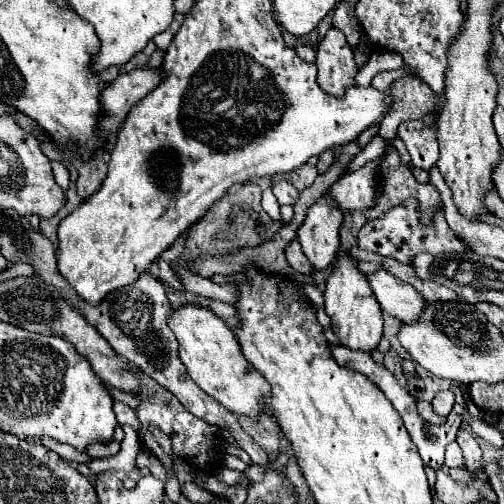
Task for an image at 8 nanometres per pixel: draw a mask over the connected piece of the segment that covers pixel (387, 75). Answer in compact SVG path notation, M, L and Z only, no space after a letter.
M402 68L392 70L392 72L378 72L378 74L372 78L372 86L374 86L376 90L386 92L388 86L390 86L396 78L402 78L402 76L412 76L412 72L406 72L406 70L402 70Z

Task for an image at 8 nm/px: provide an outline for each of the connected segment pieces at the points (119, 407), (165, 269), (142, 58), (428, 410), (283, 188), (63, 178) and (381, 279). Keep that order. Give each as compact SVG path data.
M116 402L114 412L116 412L116 418L118 418L118 424L130 424L138 432L140 420L136 420L136 414L134 414L134 410L130 406L126 406L122 402Z
M160 258L160 272L158 272L158 278L162 278L162 280L164 280L170 288L174 288L174 290L184 290L182 284L178 282L174 270L170 268L170 264L168 264L166 260L162 260L162 258Z
M148 42L148 46L140 52L140 54L136 54L132 60L128 60L124 66L120 66L118 70L120 72L130 72L132 68L140 68L142 64L148 64L148 60L150 60L150 56L152 56L152 52L156 50L156 44L154 42Z
M418 402L418 414L420 414L426 422L430 422L430 424L444 424L444 422L446 422L446 416L438 416L438 414L432 410L430 402Z
M276 180L272 186L274 186L274 194L280 204L290 204L290 206L296 204L298 190L288 180Z
M51 161L51 165L56 182L67 191L70 183L68 170L61 162L58 161Z
M386 270L374 272L370 276L370 282L378 304L382 306L382 312L396 316L404 324L414 322L422 314L422 308L426 308L426 300L418 290L414 290L414 286L388 274Z

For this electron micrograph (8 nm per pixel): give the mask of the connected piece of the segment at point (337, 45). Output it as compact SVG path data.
M330 28L328 34L320 40L316 66L318 66L318 84L328 94L342 96L346 88L354 86L358 66L354 62L352 48L348 46L344 34L338 28Z

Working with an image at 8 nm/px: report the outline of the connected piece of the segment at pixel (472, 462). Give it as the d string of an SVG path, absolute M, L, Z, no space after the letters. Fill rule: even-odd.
M460 428L458 430L458 436L456 436L456 442L460 444L462 452L464 452L464 458L466 458L466 466L474 470L474 476L480 478L480 480L488 480L482 464L480 464L480 458L482 458L482 450L478 446L478 442L474 440L474 436L466 430L466 428Z

